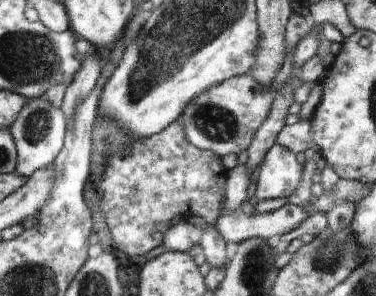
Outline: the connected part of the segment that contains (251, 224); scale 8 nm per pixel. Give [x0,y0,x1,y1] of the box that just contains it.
[213,203,308,248]

